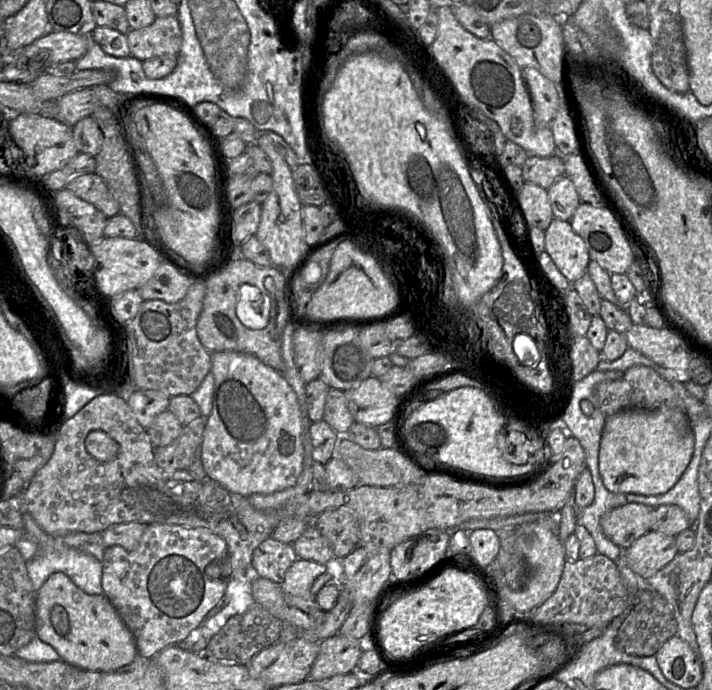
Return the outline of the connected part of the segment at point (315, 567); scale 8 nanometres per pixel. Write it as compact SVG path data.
M297 559L287 570L281 583L283 591L299 597L311 597L310 588L313 582L327 570L327 564Z

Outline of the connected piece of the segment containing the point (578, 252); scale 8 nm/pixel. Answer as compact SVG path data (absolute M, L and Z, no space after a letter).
M554 218L545 230L545 251L549 254L558 270L570 282L575 282L586 271L590 261L589 253L583 239L577 235L569 221Z

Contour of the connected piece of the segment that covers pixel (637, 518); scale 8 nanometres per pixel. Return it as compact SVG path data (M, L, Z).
M626 503L614 508L600 519L604 535L622 549L632 545L652 529L654 508L640 503Z

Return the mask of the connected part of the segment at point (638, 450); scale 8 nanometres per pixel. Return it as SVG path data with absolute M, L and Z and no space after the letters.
M622 409L606 417L602 431L598 464L603 484L612 493L663 494L686 470L694 446L694 433L681 410Z

